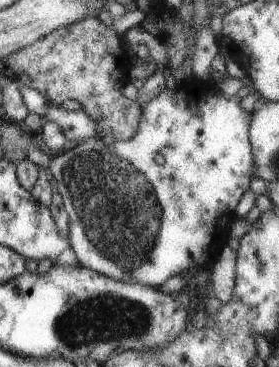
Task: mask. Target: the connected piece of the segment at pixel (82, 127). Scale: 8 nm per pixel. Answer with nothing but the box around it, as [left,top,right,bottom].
[44,102,99,143]

